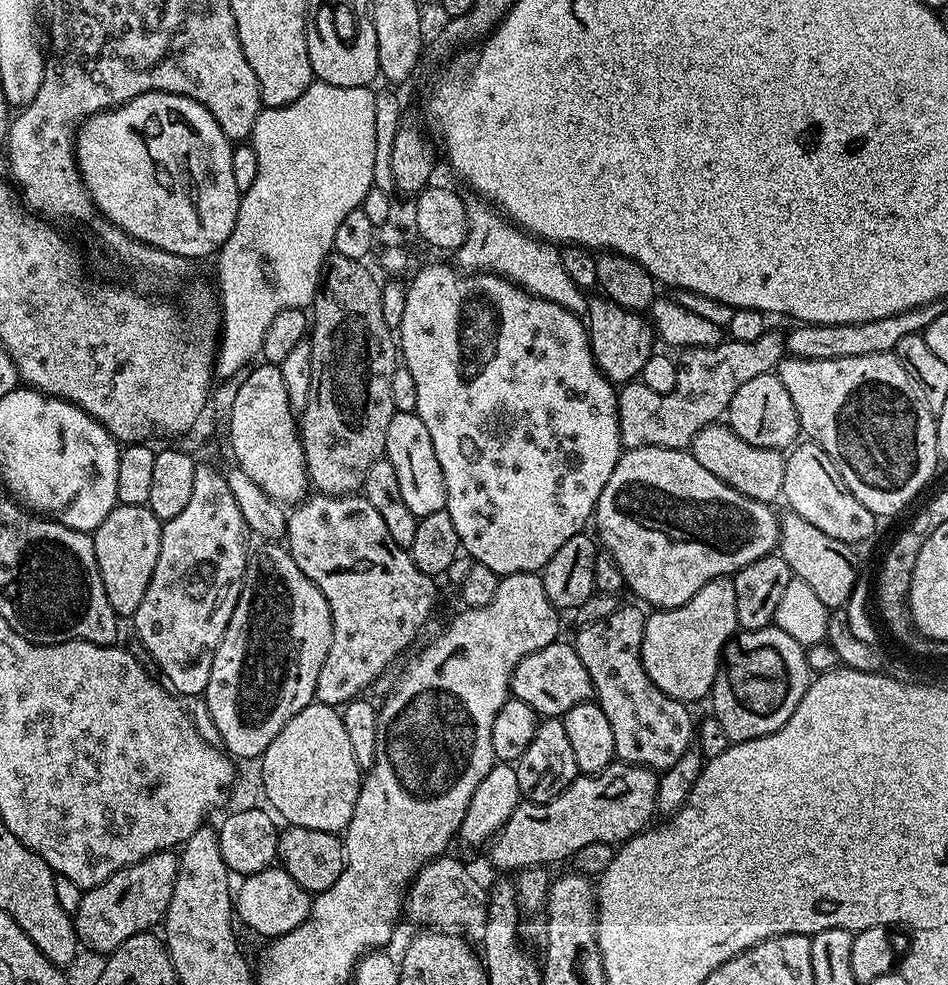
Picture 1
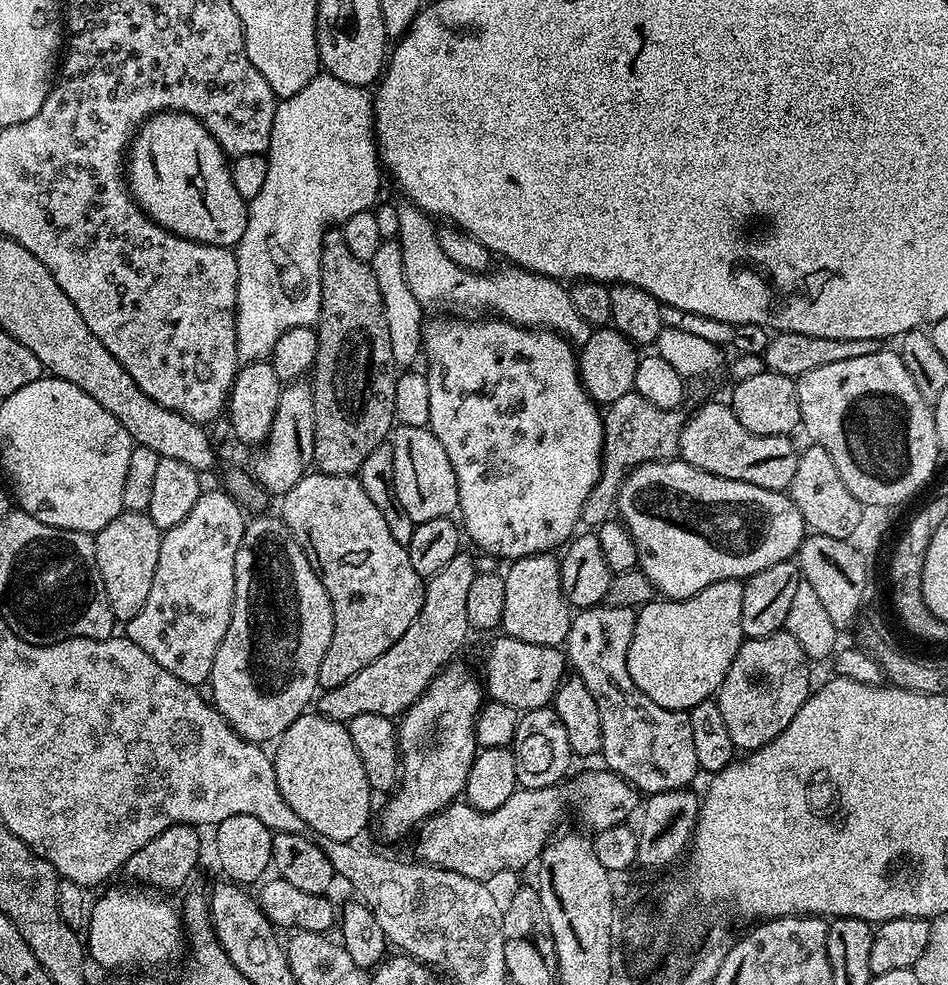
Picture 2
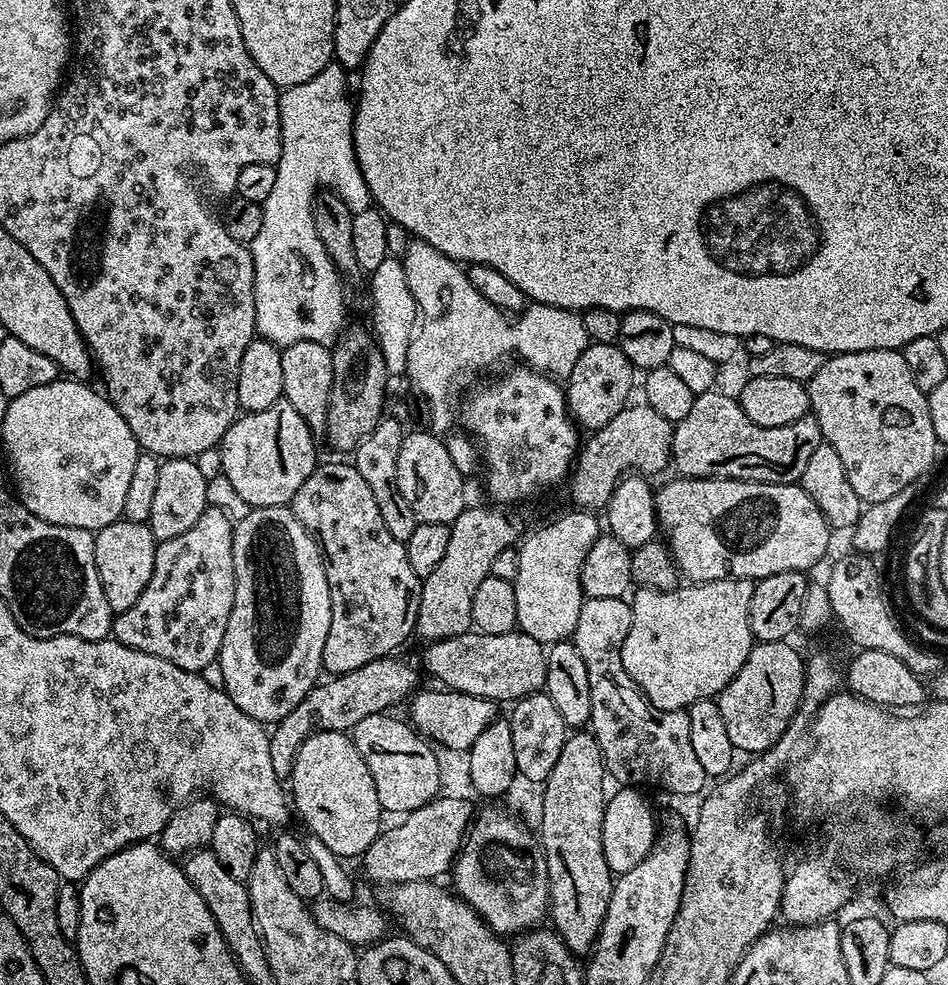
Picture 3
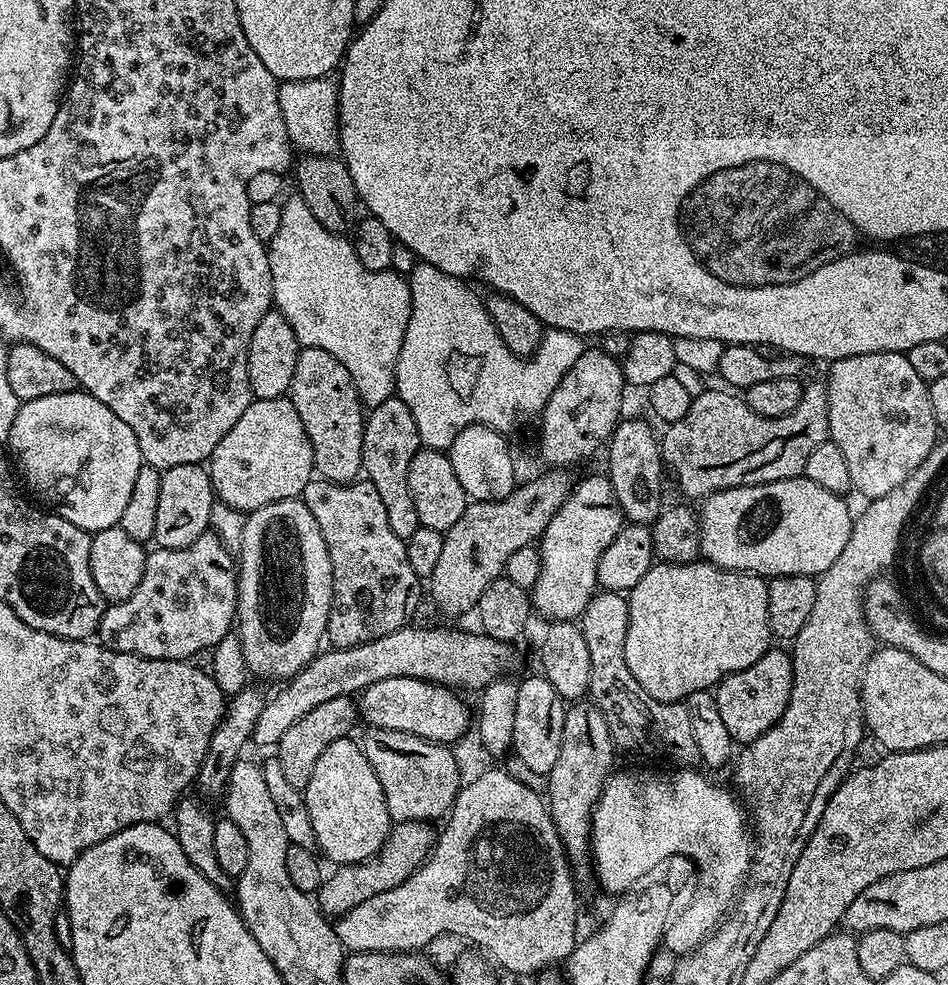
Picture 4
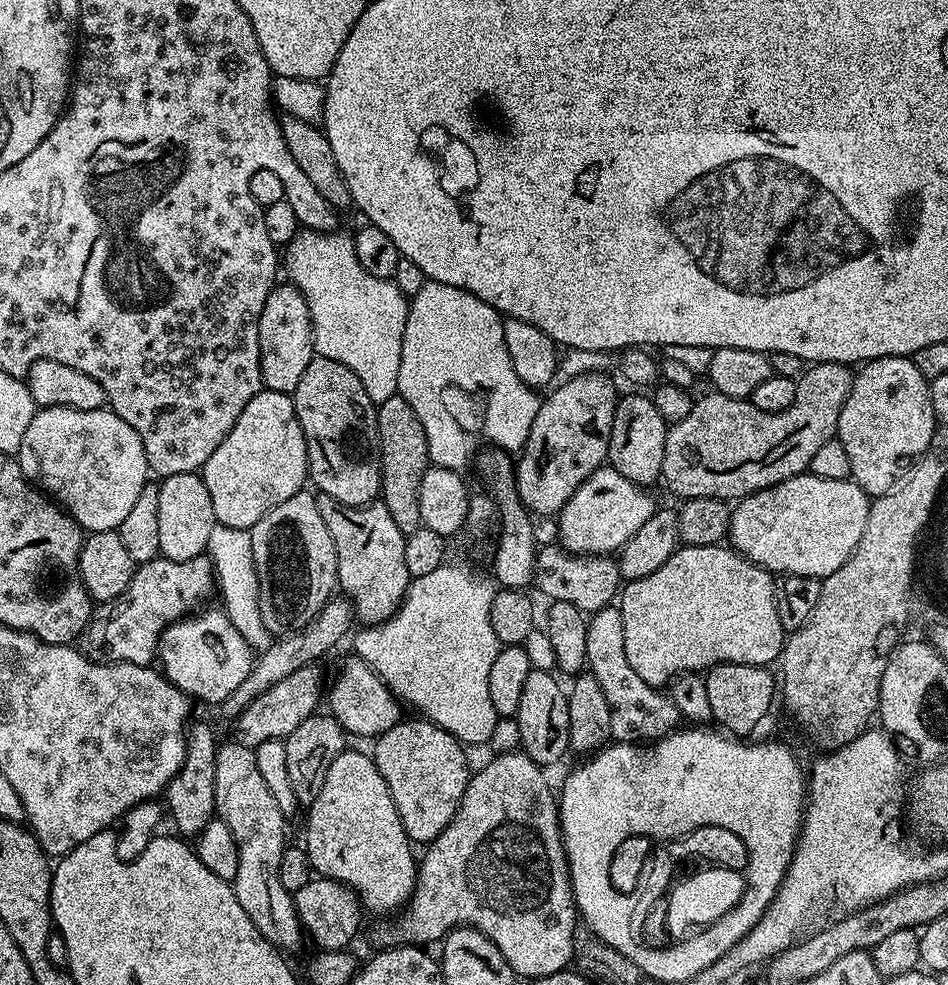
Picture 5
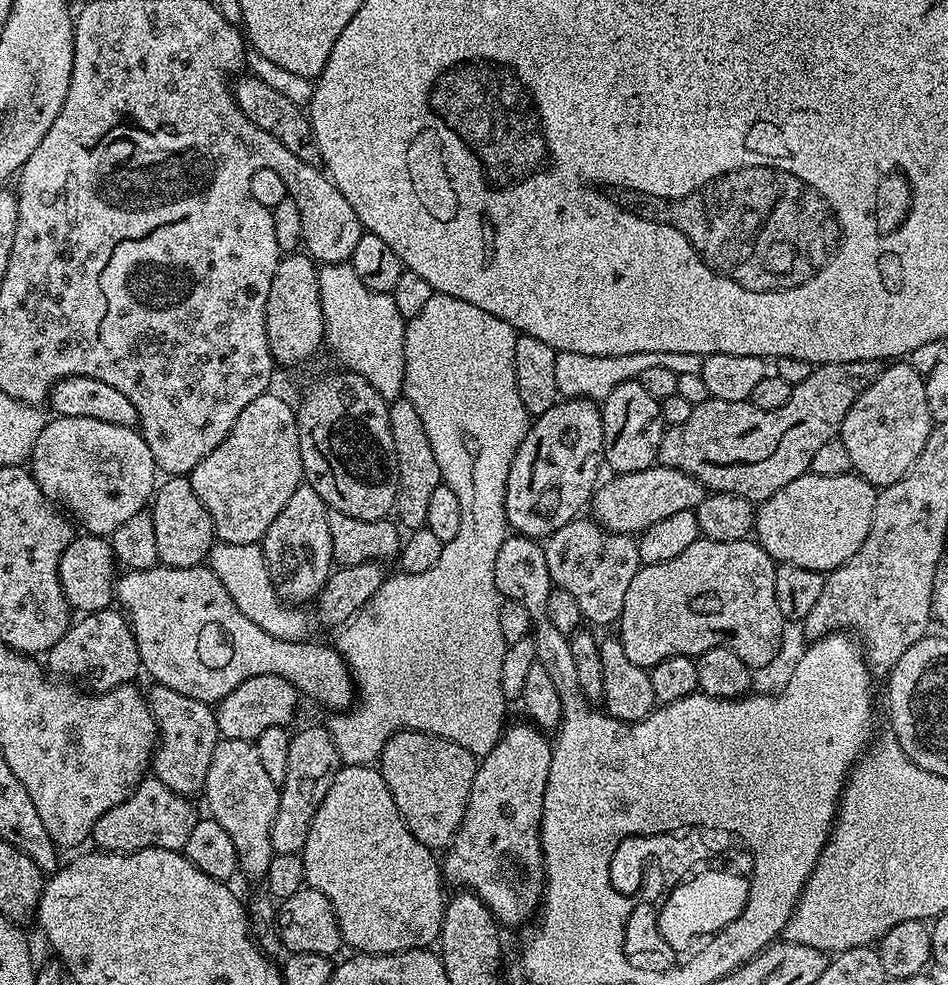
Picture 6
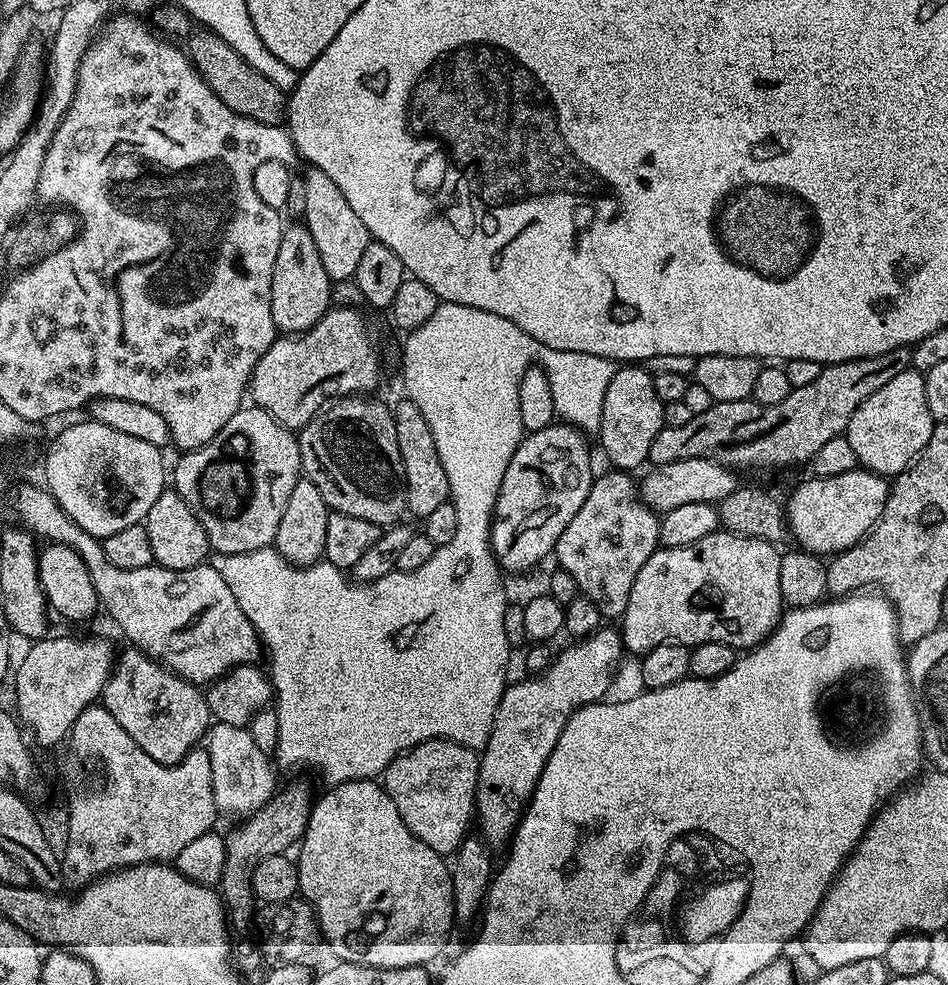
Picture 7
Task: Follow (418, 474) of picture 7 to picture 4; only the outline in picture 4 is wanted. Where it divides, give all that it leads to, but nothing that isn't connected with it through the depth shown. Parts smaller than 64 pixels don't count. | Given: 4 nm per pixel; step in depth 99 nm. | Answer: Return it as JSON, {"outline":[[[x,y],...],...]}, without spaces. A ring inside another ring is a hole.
{"outline":[[[393,394],[382,402],[382,406],[371,409],[364,421],[364,437],[362,438],[362,472],[368,481],[378,490],[382,498],[382,506],[386,506],[386,519],[390,522],[390,530],[398,534],[398,538],[408,541],[410,534],[420,528],[418,510],[414,506],[414,498],[410,490],[410,462],[414,454],[420,451],[420,435],[418,422],[414,422],[414,414],[410,414],[410,406]]]}

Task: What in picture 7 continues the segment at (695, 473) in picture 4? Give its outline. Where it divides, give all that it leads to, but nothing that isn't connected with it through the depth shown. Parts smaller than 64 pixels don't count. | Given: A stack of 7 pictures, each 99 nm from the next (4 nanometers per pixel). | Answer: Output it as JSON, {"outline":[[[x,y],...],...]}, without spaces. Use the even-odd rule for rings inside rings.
{"outline":[[[911,347],[895,348],[886,354],[874,354],[866,358],[821,367],[818,378],[814,378],[814,382],[801,388],[793,388],[784,401],[778,402],[778,406],[762,406],[751,398],[738,402],[713,402],[710,410],[697,416],[692,415],[686,426],[663,427],[650,445],[648,460],[653,465],[659,466],[678,462],[682,458],[706,458],[733,470],[792,468],[795,464],[807,465],[814,458],[814,454],[818,454],[819,448],[830,442],[830,438],[847,433],[848,423],[854,410],[858,410],[858,406],[862,406],[862,402],[866,402],[866,398],[870,398],[874,390],[882,390],[882,386],[886,386],[890,378],[902,374],[902,370],[906,370],[911,362]]]}

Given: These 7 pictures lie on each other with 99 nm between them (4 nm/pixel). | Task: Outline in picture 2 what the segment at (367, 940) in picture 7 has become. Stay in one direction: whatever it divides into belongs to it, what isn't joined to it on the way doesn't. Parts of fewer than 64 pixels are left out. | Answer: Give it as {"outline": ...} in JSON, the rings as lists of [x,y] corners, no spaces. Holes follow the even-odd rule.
{"outline":[[[305,714],[284,731],[275,748],[272,765],[278,778],[278,790],[282,790],[282,798],[286,798],[286,806],[290,806],[290,810],[294,810],[294,814],[298,814],[298,818],[302,818],[302,822],[306,822],[308,829],[316,836],[325,836],[331,840],[359,841],[372,816],[374,790],[366,778],[362,758],[358,758],[358,750],[354,750],[354,742],[347,727],[328,716]]]}

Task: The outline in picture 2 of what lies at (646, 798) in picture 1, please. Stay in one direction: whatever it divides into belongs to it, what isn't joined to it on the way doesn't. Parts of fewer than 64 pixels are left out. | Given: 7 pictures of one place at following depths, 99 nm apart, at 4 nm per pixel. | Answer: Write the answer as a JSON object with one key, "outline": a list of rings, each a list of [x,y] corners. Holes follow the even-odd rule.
{"outline":[[[599,771],[573,775],[561,788],[517,787],[516,792],[493,812],[479,812],[467,802],[450,803],[419,825],[415,833],[415,859],[436,868],[454,870],[454,874],[466,874],[466,878],[488,882],[499,872],[535,865],[544,847],[561,827],[564,808],[572,808],[573,814],[585,824],[583,827],[593,828],[596,834],[631,821],[632,811],[634,816],[641,807],[641,793],[618,774]]]}

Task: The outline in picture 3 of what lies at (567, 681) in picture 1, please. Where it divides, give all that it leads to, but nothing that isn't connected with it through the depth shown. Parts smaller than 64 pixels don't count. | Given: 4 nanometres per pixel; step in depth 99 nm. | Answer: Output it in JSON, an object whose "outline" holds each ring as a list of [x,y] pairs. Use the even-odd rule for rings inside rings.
{"outline":[[[475,630],[445,640],[434,640],[424,652],[424,664],[445,689],[497,702],[515,702],[543,689],[546,682],[546,648],[522,631],[482,634]]]}

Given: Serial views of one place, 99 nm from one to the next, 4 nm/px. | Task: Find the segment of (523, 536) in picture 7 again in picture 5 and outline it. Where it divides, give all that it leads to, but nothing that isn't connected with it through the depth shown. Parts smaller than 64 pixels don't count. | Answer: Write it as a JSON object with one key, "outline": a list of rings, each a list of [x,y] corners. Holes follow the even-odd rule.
{"outline":[[[591,371],[570,377],[565,384],[557,383],[547,393],[549,396],[541,399],[534,426],[530,426],[530,434],[519,453],[520,461],[515,461],[517,494],[523,507],[537,517],[555,517],[579,484],[605,467],[608,459],[618,393],[603,371]]]}

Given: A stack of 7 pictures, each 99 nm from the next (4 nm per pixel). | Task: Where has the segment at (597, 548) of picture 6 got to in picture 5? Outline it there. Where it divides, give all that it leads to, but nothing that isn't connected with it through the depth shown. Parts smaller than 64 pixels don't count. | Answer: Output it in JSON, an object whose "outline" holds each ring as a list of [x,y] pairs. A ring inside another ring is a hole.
{"outline":[[[556,542],[543,545],[536,553],[534,588],[549,601],[570,602],[578,611],[591,614],[609,607],[621,587],[620,565],[611,555],[578,556]]]}

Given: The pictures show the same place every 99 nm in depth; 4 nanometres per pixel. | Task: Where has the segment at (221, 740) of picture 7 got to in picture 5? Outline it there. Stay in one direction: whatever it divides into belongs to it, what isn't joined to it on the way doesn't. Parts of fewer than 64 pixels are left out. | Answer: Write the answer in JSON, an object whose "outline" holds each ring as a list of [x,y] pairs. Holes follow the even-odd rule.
{"outline":[[[235,742],[221,743],[217,747],[214,794],[216,816],[230,826],[234,842],[238,842],[238,874],[231,881],[238,903],[246,914],[250,914],[250,922],[254,922],[260,933],[277,948],[289,950],[298,947],[302,929],[296,913],[296,901],[293,893],[282,886],[282,878],[278,878],[278,862],[282,862],[286,847],[286,818],[282,810],[278,810],[266,781],[262,779],[253,749]]]}

